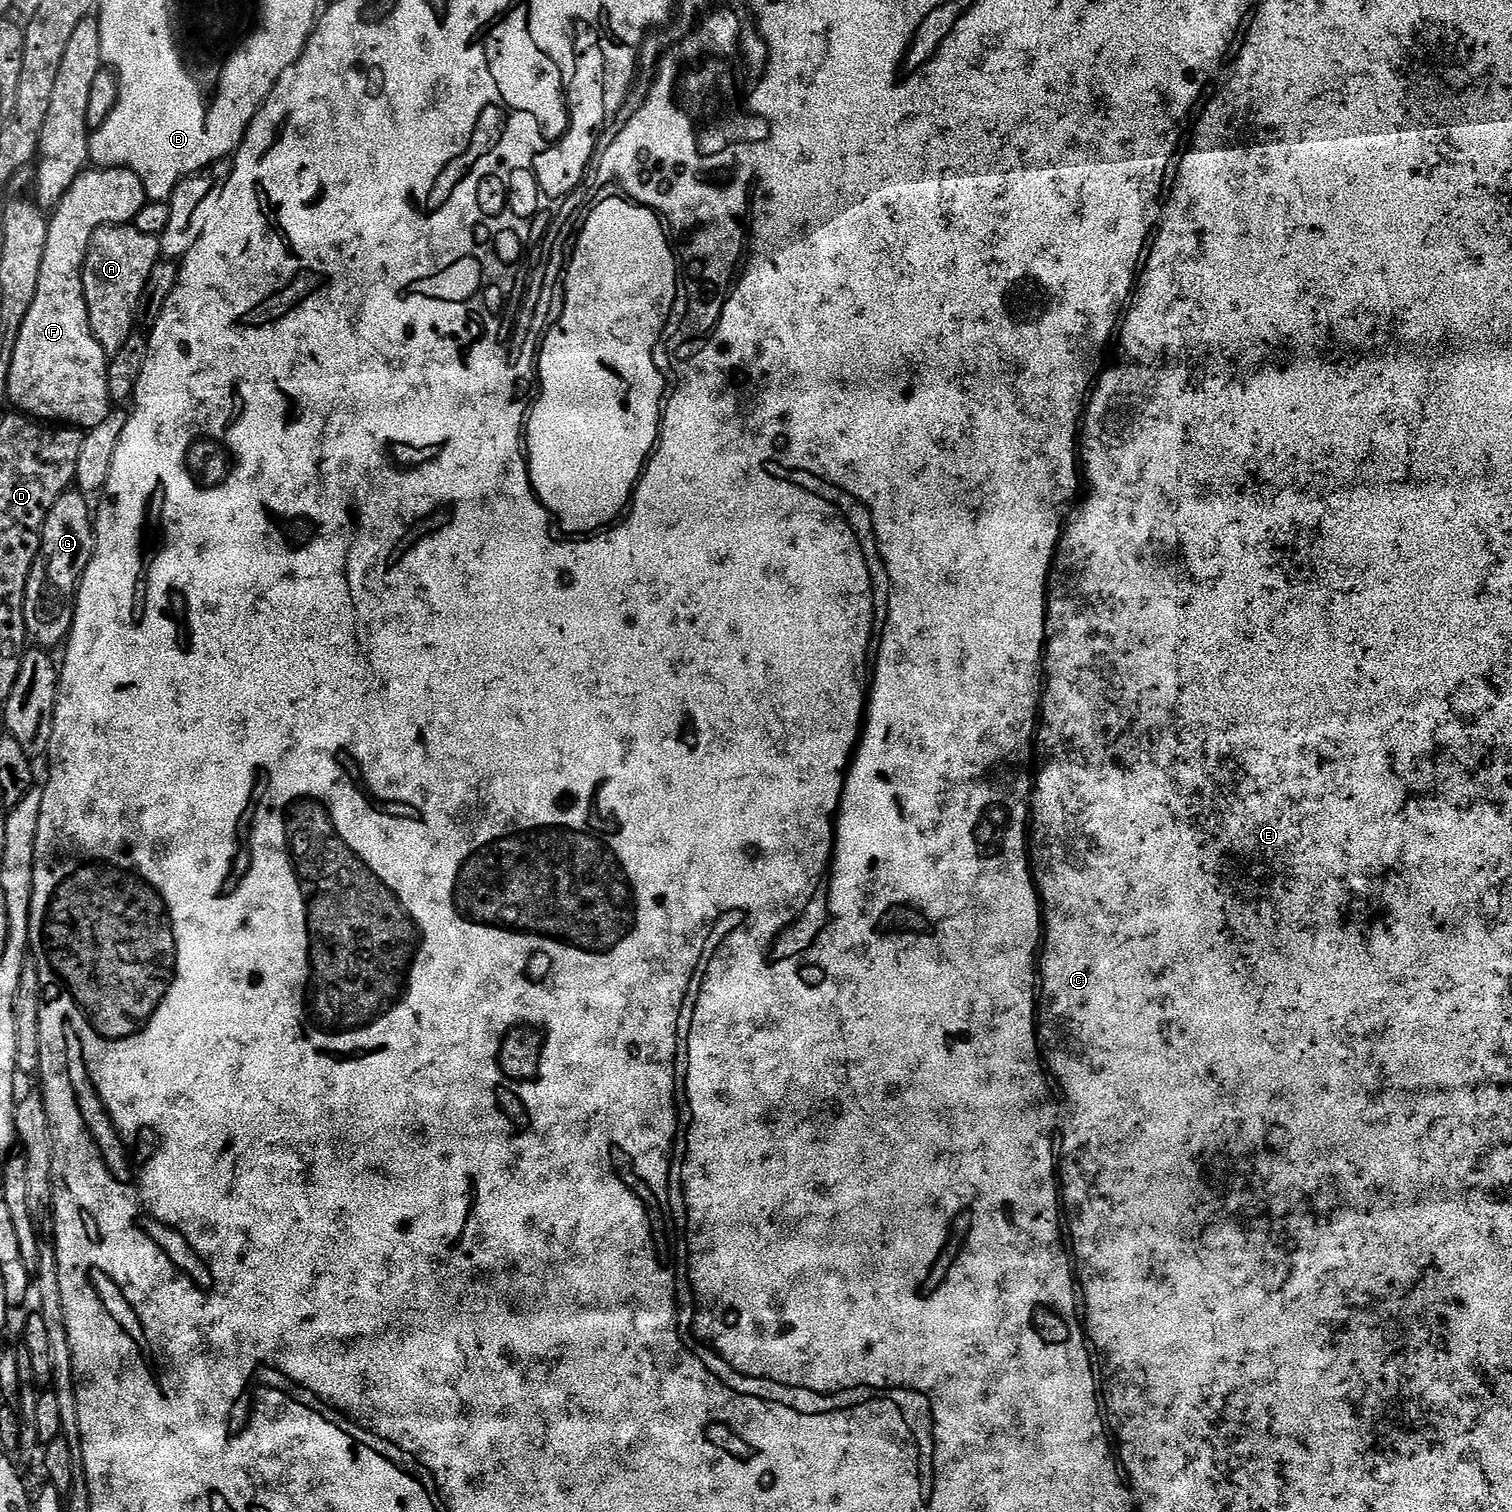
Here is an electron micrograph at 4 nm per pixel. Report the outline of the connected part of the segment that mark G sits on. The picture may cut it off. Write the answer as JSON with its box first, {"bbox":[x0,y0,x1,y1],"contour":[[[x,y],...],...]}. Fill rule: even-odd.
{"bbox":[24,490,96,650],"contour":[[[65,490],[49,510],[40,532],[40,554],[28,575],[24,617],[28,640],[45,650],[67,641],[76,613],[76,590],[96,548],[94,508],[88,505],[88,500],[89,497],[79,490]]]}

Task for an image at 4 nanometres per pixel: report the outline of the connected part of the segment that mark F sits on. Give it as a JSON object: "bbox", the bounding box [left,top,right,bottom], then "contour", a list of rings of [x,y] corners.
{"bbox":[8,168,145,430],"contour":[[[96,168],[95,170],[81,172],[78,179],[70,186],[70,190],[66,190],[62,202],[57,204],[51,213],[48,221],[46,254],[42,254],[42,271],[38,273],[38,294],[34,294],[34,303],[30,305],[30,314],[26,314],[26,322],[22,322],[22,330],[18,334],[18,346],[14,346],[14,358],[10,362],[8,399],[13,405],[16,403],[20,407],[17,409],[21,413],[27,414],[29,417],[41,422],[55,422],[60,426],[71,426],[81,430],[87,430],[98,426],[98,422],[106,422],[109,412],[113,411],[114,403],[108,393],[107,384],[107,370],[110,358],[104,353],[102,346],[98,346],[98,338],[94,338],[92,327],[90,326],[88,307],[86,306],[86,298],[84,297],[84,263],[86,262],[86,254],[88,253],[90,238],[94,234],[94,230],[98,230],[104,224],[132,224],[136,219],[138,210],[142,210],[142,206],[145,203],[144,187],[138,178],[138,174],[134,174],[128,168]]]}

